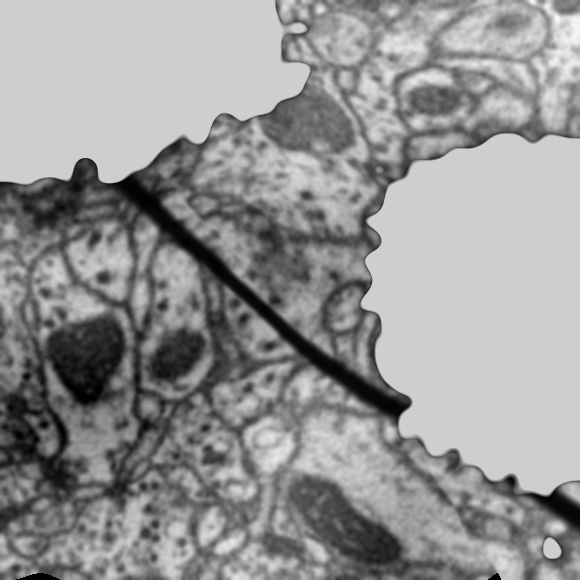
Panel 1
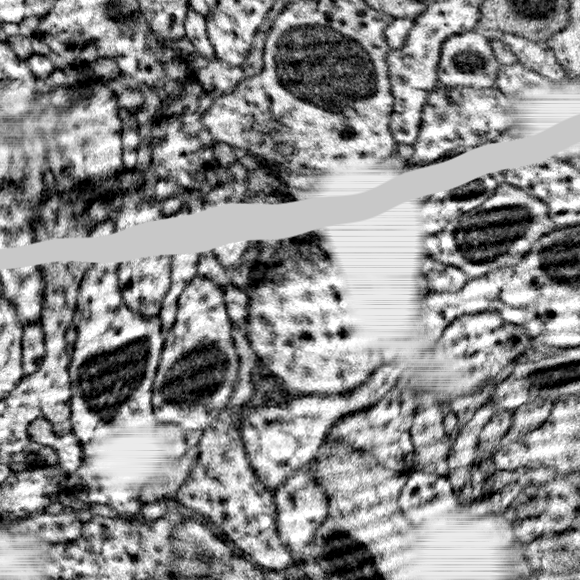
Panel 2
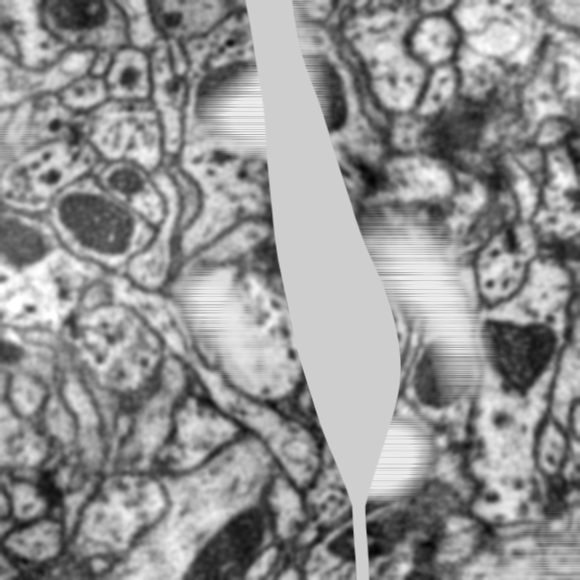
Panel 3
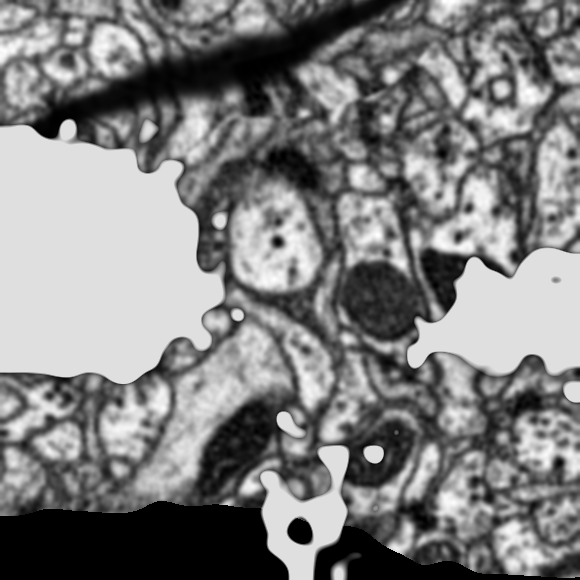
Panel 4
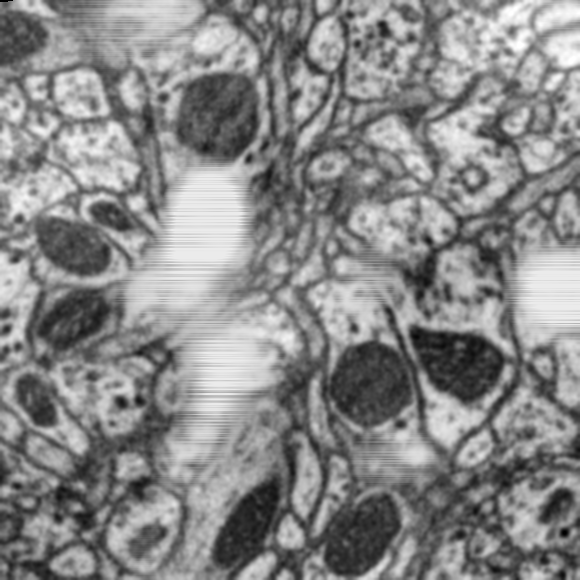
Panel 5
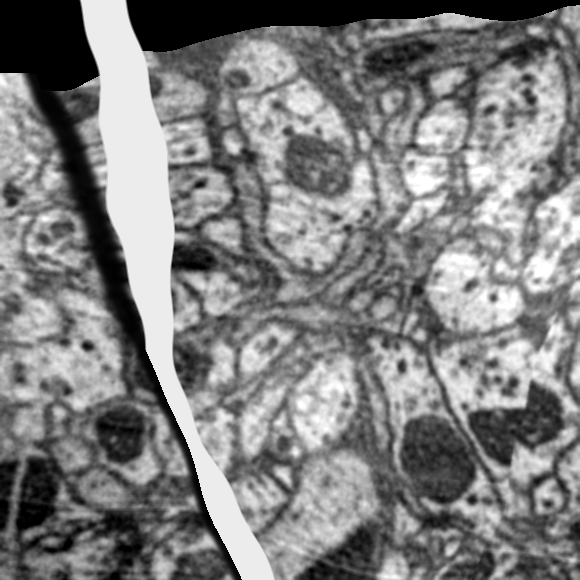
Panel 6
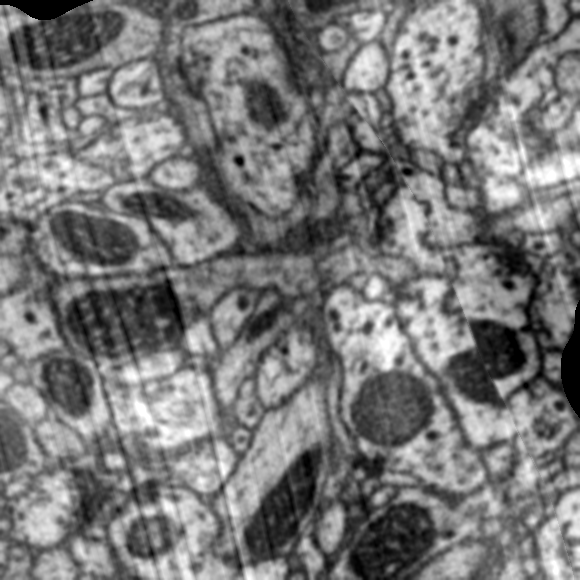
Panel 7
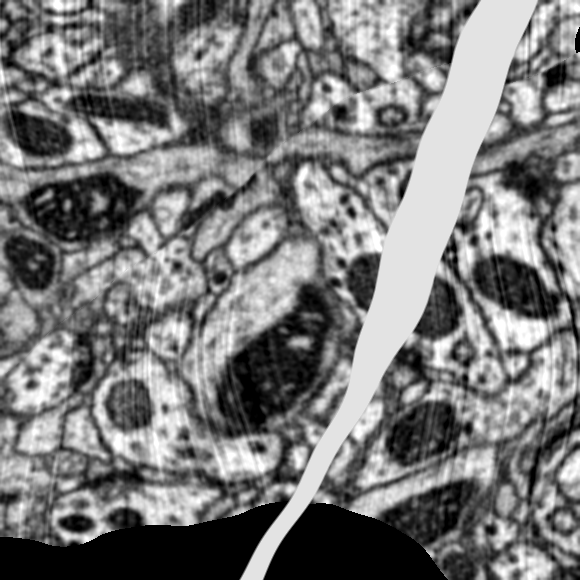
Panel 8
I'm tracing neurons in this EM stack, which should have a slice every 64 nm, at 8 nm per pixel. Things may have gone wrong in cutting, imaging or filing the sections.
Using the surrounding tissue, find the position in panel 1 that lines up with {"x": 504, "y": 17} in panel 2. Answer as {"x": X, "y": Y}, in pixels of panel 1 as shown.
{"x": 473, "y": 43}

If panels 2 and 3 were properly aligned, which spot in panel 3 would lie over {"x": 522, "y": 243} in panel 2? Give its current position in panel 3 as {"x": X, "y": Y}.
{"x": 68, "y": 233}

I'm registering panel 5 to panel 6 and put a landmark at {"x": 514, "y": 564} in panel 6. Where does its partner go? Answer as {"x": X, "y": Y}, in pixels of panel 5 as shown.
{"x": 426, "y": 518}

